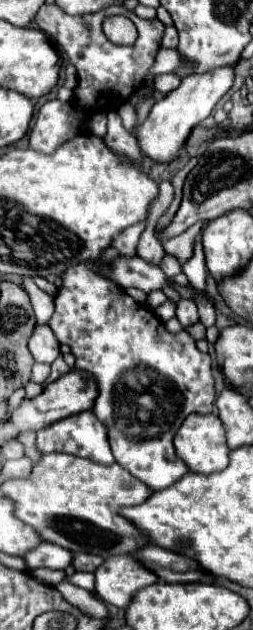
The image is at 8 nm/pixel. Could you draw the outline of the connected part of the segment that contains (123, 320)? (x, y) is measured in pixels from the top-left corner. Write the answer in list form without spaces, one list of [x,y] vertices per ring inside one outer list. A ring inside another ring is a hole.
[[[145,221],[123,229],[97,259],[81,261],[79,265],[73,265],[61,275],[63,285],[55,297],[55,313],[49,325],[55,337],[59,339],[59,343],[71,347],[71,353],[77,359],[75,367],[89,371],[97,377],[99,397],[95,401],[93,411],[107,429],[115,461],[121,467],[125,467],[133,477],[143,481],[151,491],[161,491],[173,485],[173,481],[181,479],[185,473],[189,473],[187,465],[175,453],[173,437],[187,415],[191,413],[205,415],[213,411],[215,379],[211,371],[211,357],[197,349],[195,339],[185,329],[181,329],[179,333],[169,333],[163,327],[163,323],[153,315],[151,309],[133,301],[123,287],[119,287],[117,283],[113,283],[109,277],[101,273],[101,265],[111,267],[111,263],[117,257],[135,255],[137,241],[143,229],[145,229]],[[151,377],[169,383],[151,383]]]

